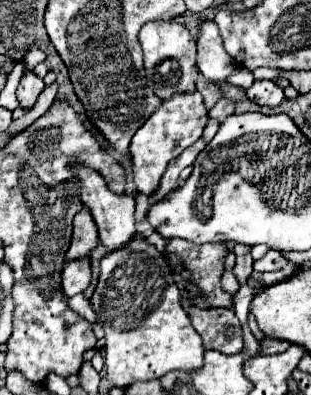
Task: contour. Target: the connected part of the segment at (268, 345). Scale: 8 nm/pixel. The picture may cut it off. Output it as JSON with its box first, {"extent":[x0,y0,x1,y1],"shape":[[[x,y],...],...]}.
{"extent":[260,338,290,354],"shape":[[[266,338],[266,340],[260,342],[260,346],[262,346],[262,354],[280,354],[280,352],[284,352],[290,344],[284,342],[284,340],[270,340],[270,338]]]}

